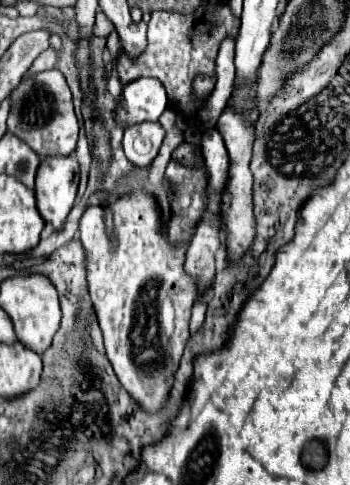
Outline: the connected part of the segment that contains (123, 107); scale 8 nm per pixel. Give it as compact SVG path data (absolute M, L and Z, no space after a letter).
M142 78L124 86L124 92L116 104L116 122L122 128L130 128L142 122L158 122L166 110L168 98L162 82Z

